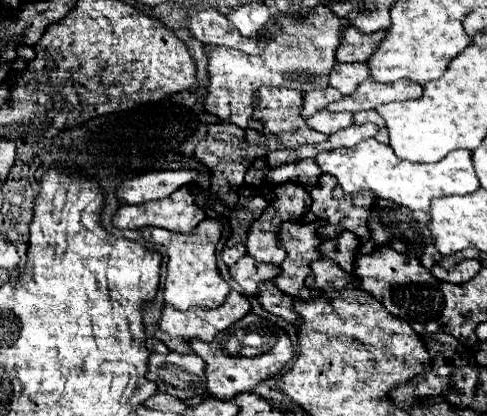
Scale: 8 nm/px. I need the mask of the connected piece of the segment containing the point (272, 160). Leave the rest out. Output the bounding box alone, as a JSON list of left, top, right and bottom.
[265,150,297,166]

